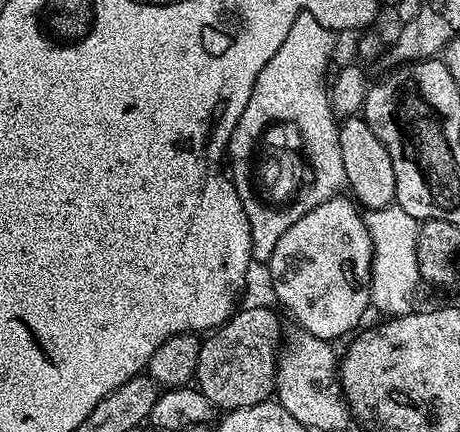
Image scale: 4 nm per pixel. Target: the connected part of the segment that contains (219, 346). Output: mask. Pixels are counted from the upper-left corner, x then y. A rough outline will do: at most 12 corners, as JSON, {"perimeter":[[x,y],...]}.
{"perimeter":[[237,308],[201,340],[194,381],[217,410],[273,396],[277,310]]}

